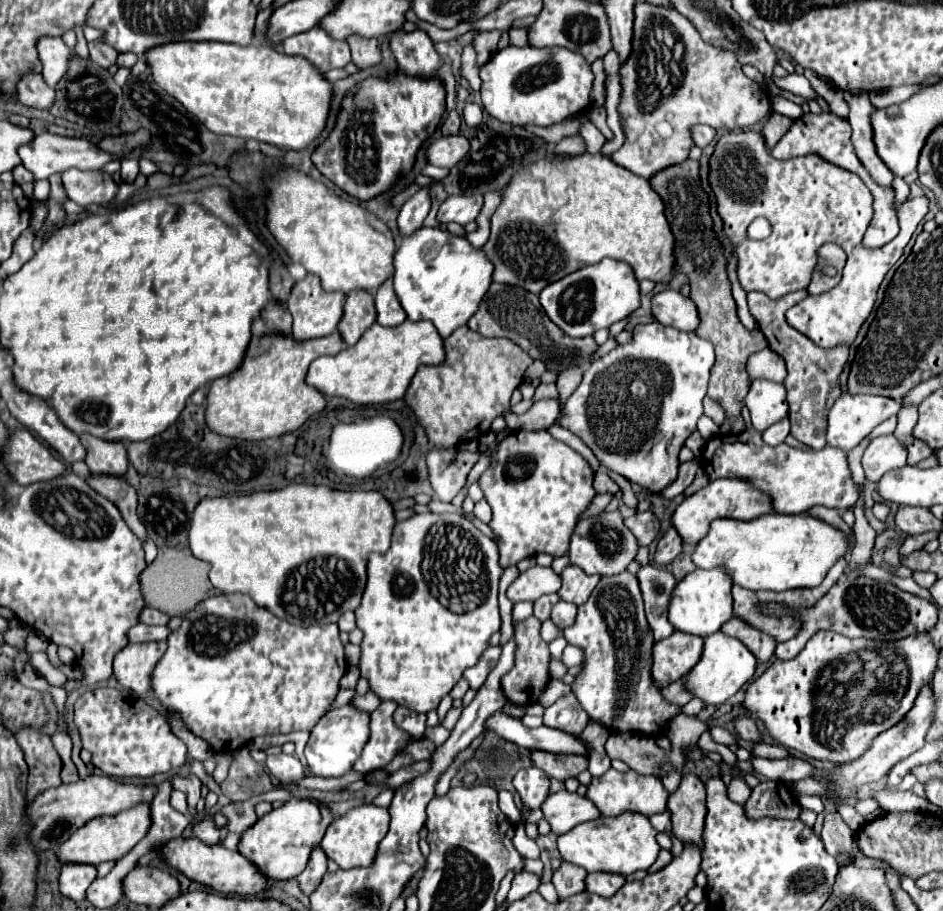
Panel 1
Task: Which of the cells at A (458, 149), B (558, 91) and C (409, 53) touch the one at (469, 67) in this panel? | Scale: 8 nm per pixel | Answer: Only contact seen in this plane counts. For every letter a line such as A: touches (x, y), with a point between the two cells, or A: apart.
A: apart
B: touches (480, 79)
C: apart

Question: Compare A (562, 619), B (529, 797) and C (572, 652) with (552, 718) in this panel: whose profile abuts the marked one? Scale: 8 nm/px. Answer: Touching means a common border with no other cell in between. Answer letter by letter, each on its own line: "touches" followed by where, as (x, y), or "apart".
A: apart
B: apart
C: apart

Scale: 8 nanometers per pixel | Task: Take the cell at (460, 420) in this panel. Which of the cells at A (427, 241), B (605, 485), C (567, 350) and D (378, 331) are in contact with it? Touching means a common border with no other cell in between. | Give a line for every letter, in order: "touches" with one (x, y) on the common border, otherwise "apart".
A: touches (454, 330)
B: apart
C: touches (502, 337)
D: touches (425, 364)

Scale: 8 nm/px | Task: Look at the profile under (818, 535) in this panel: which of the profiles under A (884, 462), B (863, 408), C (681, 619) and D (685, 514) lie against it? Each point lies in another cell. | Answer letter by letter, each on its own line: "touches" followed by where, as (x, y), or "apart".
A: apart
B: apart
C: touches (716, 568)
D: touches (730, 518)

